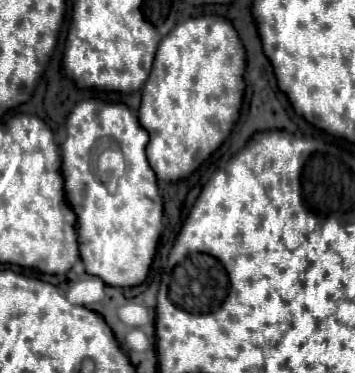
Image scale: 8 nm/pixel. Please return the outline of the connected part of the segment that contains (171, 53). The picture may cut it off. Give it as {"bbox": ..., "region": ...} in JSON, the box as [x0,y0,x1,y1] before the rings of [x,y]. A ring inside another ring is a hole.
{"bbox":[138,16,244,182],"region":[[[220,16],[190,18],[162,38],[138,110],[138,122],[150,136],[148,164],[158,182],[188,178],[226,140],[242,106],[244,64],[236,30]]]}

